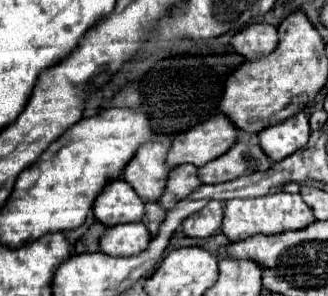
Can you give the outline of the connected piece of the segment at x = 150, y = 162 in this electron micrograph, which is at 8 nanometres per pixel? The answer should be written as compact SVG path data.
M162 141L144 143L144 147L136 151L136 157L122 173L124 181L128 181L144 201L158 201L158 197L164 193L170 173L166 155L168 147Z

